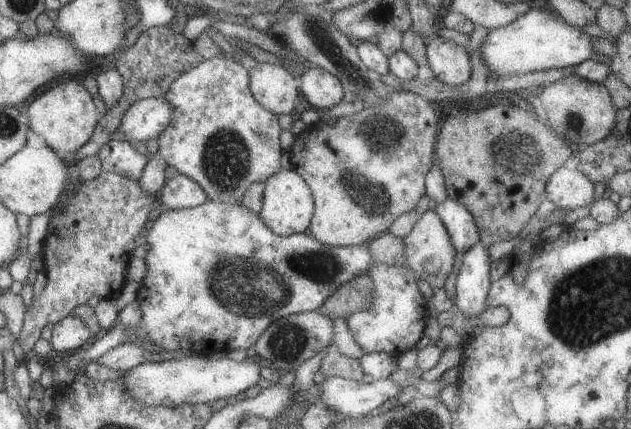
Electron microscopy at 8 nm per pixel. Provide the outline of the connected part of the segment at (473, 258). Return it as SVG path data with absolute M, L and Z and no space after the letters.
M479 240L461 256L462 263L455 280L453 310L466 317L476 318L488 306L486 296L491 282L486 248Z

